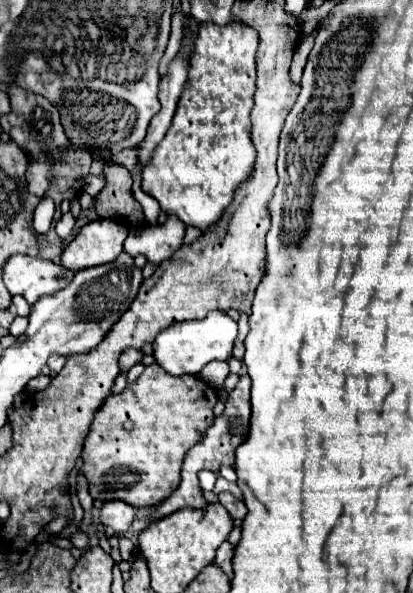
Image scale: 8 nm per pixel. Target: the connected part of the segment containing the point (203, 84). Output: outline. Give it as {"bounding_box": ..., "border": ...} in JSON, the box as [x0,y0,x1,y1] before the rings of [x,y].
{"bounding_box":[142,21,256,231],"border":[[[240,21],[200,25],[196,49],[190,57],[188,81],[178,99],[172,125],[142,171],[142,191],[152,195],[168,215],[178,215],[186,225],[194,225],[200,231],[206,231],[220,219],[220,213],[224,213],[224,207],[232,201],[236,187],[252,173],[256,149],[250,139],[250,109],[254,105],[252,95],[256,87],[256,47],[256,31]]]}

